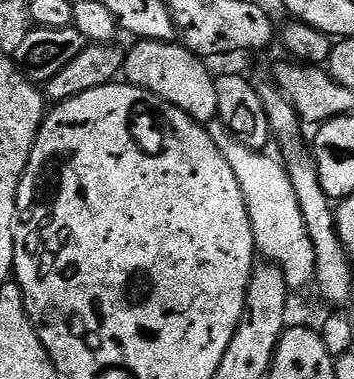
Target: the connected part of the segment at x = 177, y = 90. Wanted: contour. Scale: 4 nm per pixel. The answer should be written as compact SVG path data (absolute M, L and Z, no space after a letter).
M136 41L131 44L132 48L127 48L124 57L123 78L132 83L135 87L146 89L158 97L162 97L170 105L182 109L188 116L196 122L208 124L218 116L218 93L216 92L216 79L206 68L201 60L193 55L187 47L171 43L149 43L147 41Z

